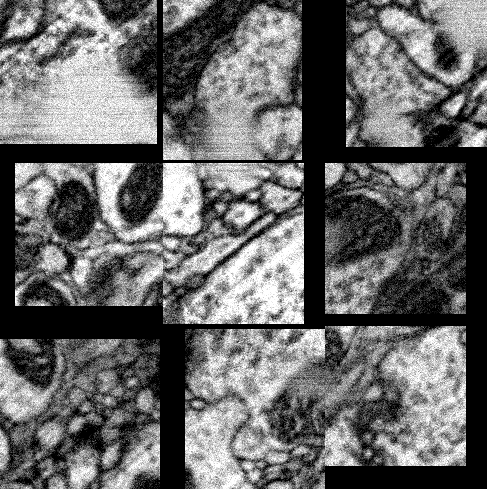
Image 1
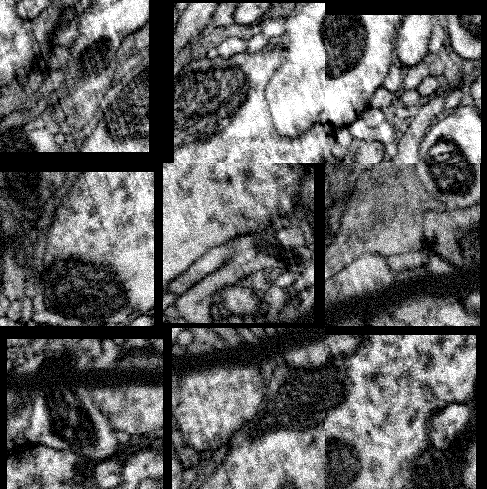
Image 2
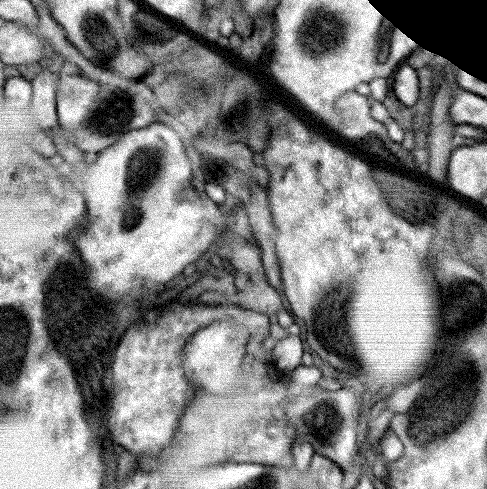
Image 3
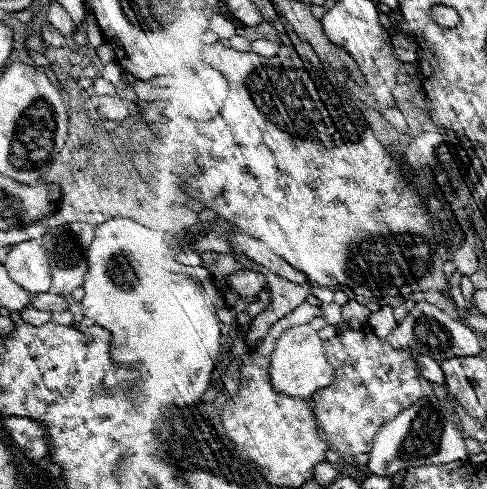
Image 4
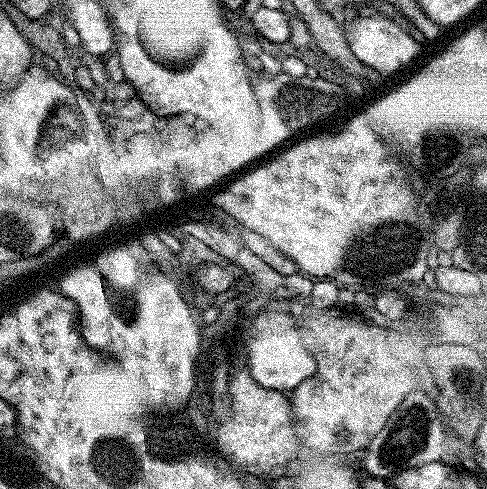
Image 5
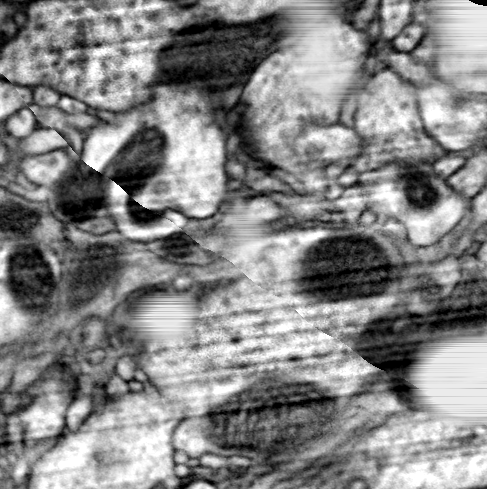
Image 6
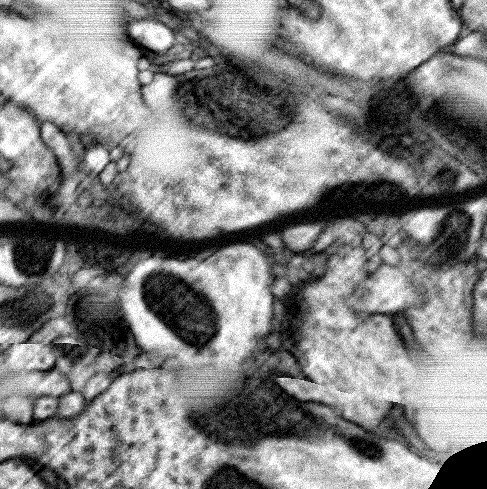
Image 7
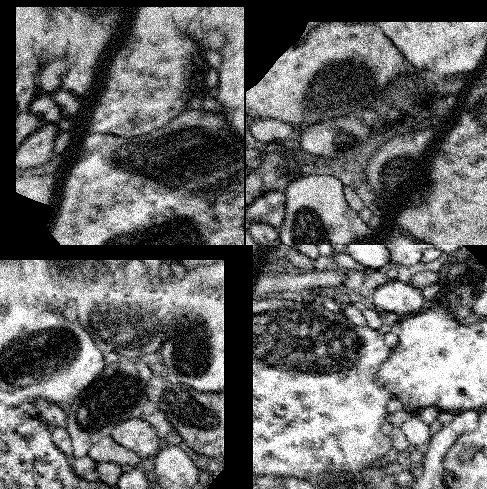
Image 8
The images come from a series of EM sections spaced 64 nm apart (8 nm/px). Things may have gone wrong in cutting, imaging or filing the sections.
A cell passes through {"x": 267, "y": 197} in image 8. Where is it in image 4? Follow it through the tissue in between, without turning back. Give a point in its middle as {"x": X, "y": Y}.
{"x": 468, "y": 381}

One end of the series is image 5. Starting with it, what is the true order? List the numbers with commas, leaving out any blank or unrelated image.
5, 2, 4, 3, 1, 6, 7, 8

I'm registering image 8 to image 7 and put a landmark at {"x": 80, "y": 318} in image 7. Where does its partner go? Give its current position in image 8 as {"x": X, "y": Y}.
{"x": 131, "y": 398}

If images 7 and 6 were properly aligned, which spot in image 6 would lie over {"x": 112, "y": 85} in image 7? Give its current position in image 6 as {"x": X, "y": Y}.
{"x": 145, "y": 453}

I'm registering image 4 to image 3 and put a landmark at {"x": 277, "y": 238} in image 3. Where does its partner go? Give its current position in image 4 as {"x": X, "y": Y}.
{"x": 265, "y": 247}

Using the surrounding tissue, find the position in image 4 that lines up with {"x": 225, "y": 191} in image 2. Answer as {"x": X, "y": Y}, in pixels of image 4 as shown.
{"x": 252, "y": 184}

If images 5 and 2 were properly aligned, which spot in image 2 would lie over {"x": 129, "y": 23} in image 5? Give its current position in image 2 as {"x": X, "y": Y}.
{"x": 375, "y": 29}

